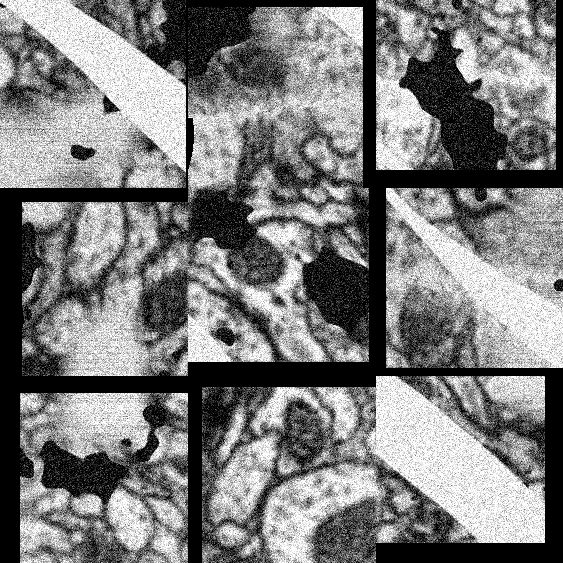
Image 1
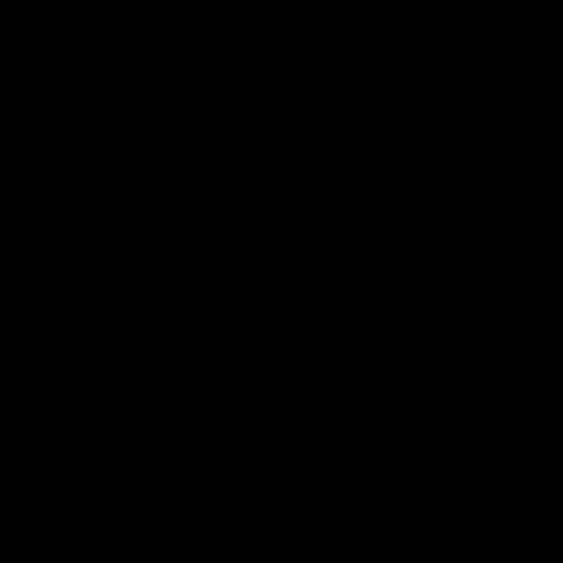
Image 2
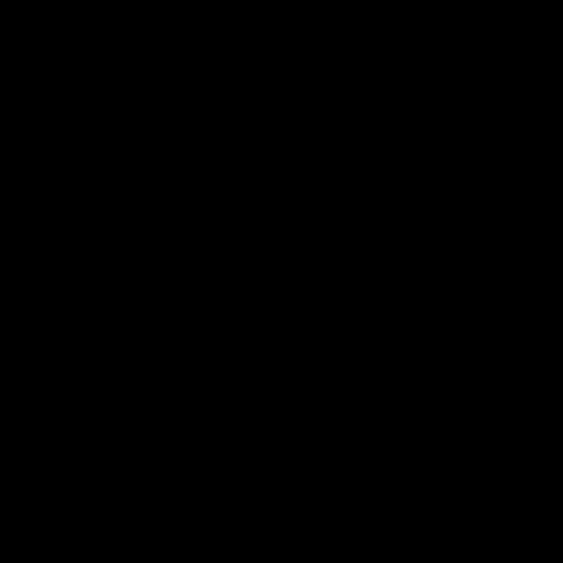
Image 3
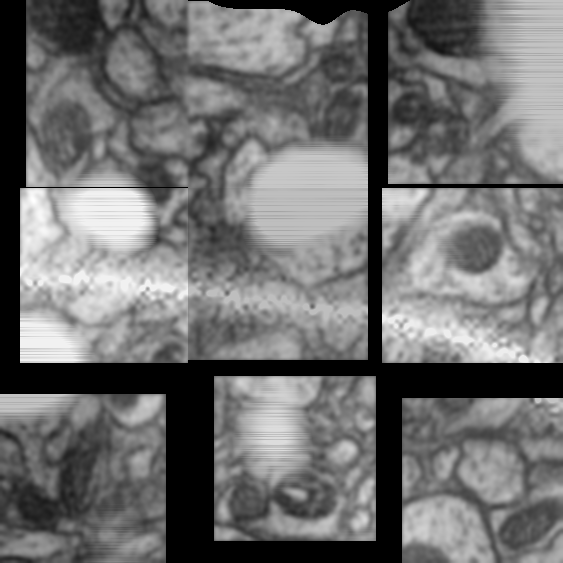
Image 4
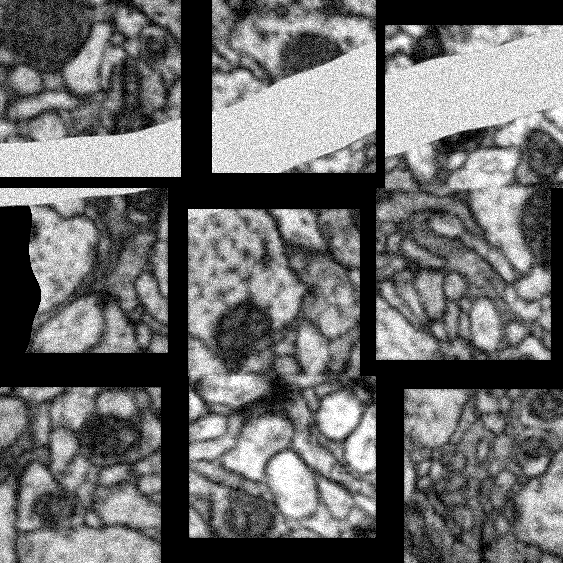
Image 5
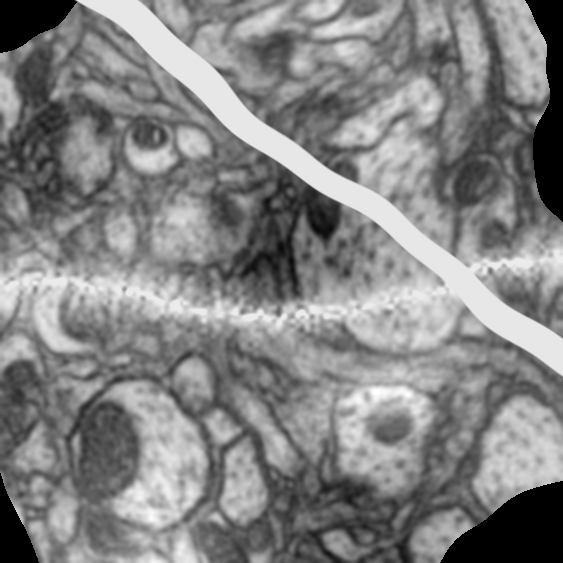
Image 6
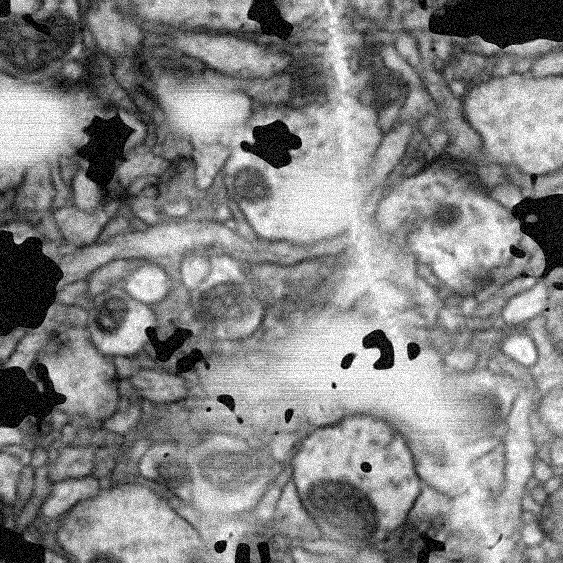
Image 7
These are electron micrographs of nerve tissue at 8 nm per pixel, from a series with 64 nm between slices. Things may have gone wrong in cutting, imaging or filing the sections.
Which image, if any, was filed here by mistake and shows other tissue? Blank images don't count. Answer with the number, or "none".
none

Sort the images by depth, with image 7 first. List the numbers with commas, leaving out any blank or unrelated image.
7, 6, 4, 1, 5

